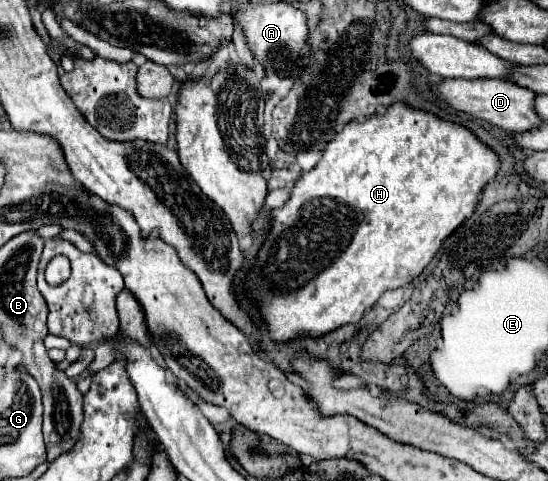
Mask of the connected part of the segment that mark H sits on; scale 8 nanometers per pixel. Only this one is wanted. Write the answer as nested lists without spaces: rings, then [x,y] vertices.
[[[403,101],[393,103],[381,115],[367,117],[363,123],[351,121],[349,125],[345,125],[343,133],[337,133],[337,137],[325,147],[323,159],[317,163],[317,167],[303,173],[301,179],[295,183],[291,199],[281,209],[273,211],[271,235],[267,237],[265,245],[259,249],[257,263],[249,271],[249,291],[253,291],[253,299],[257,301],[261,315],[269,325],[271,339],[277,341],[277,343],[285,343],[285,341],[297,337],[299,333],[323,335],[323,333],[329,333],[329,331],[333,331],[333,329],[337,329],[345,323],[357,323],[361,319],[365,307],[373,307],[383,291],[407,285],[413,277],[417,277],[431,263],[431,259],[439,251],[439,245],[465,219],[469,219],[473,215],[483,187],[497,177],[499,167],[501,167],[499,155],[489,145],[485,145],[471,129],[467,129],[459,123],[441,119],[441,117],[429,113],[429,111],[413,109],[413,107],[405,105]]]

